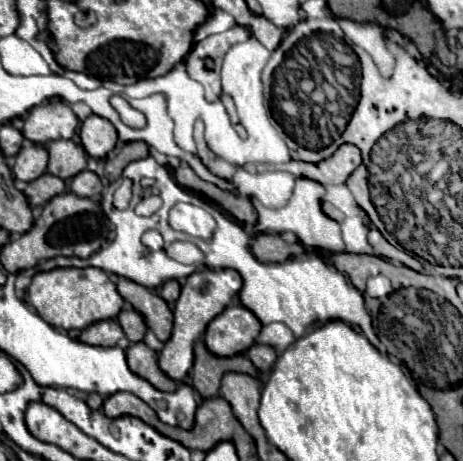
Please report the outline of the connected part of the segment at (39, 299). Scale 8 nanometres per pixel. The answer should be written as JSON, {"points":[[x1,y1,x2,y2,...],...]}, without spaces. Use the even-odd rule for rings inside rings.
{"points":[[54,268,50,272,38,272,26,290,26,302,54,328,82,330,94,322,116,318,122,310,122,296,114,282,100,268]]}

